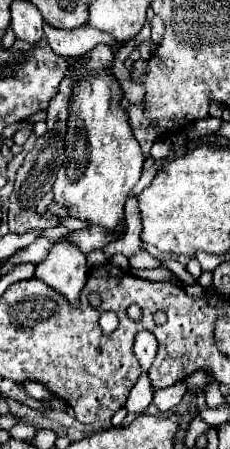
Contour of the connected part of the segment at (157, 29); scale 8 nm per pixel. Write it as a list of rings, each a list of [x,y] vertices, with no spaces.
[[[153,16],[153,22],[151,22],[151,42],[153,42],[155,46],[159,46],[159,44],[161,44],[163,32],[165,32],[163,20],[161,20],[159,16]]]

